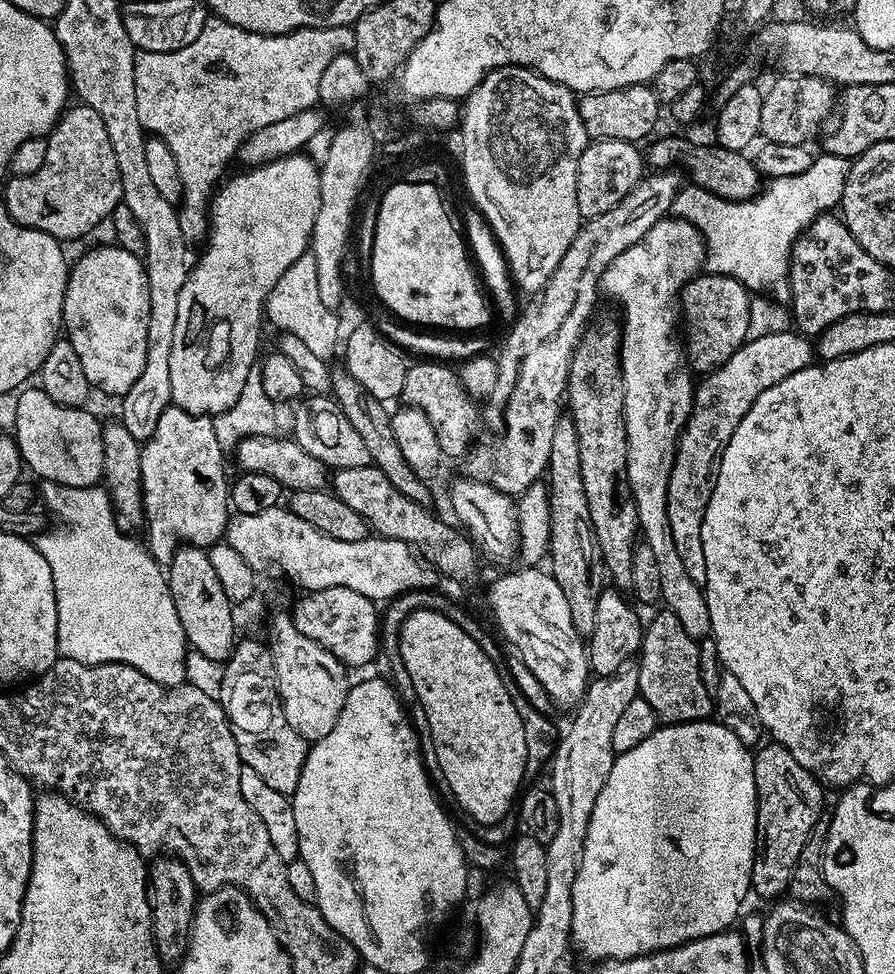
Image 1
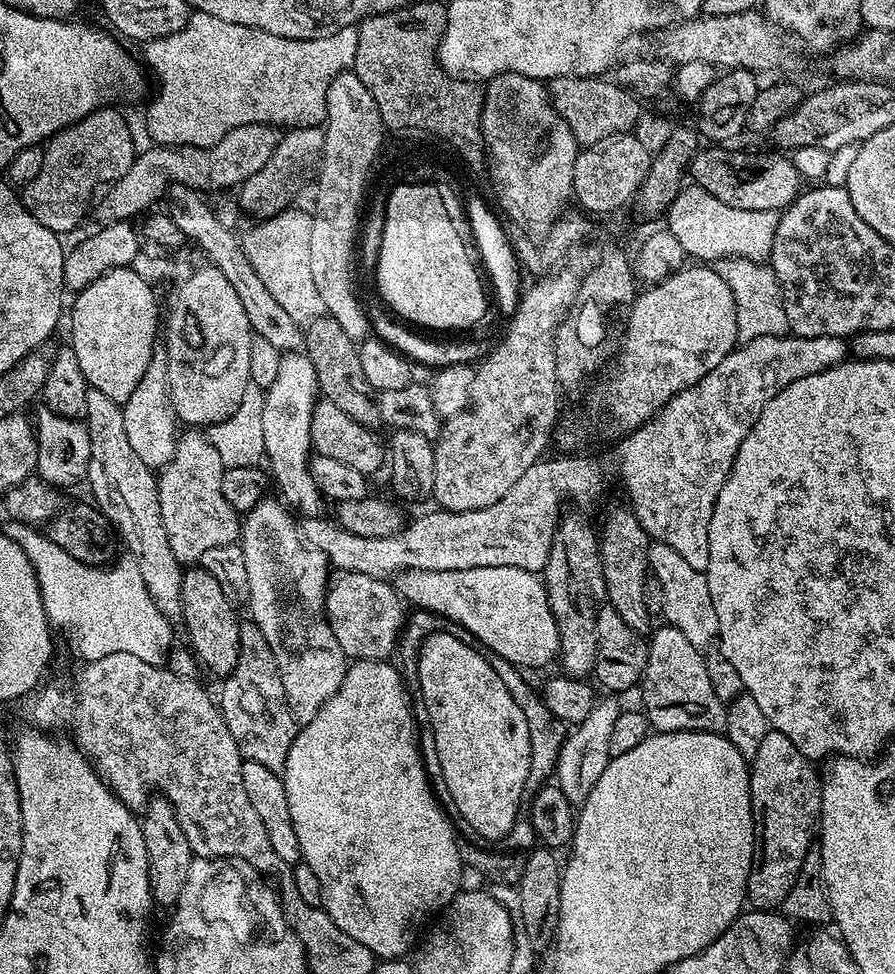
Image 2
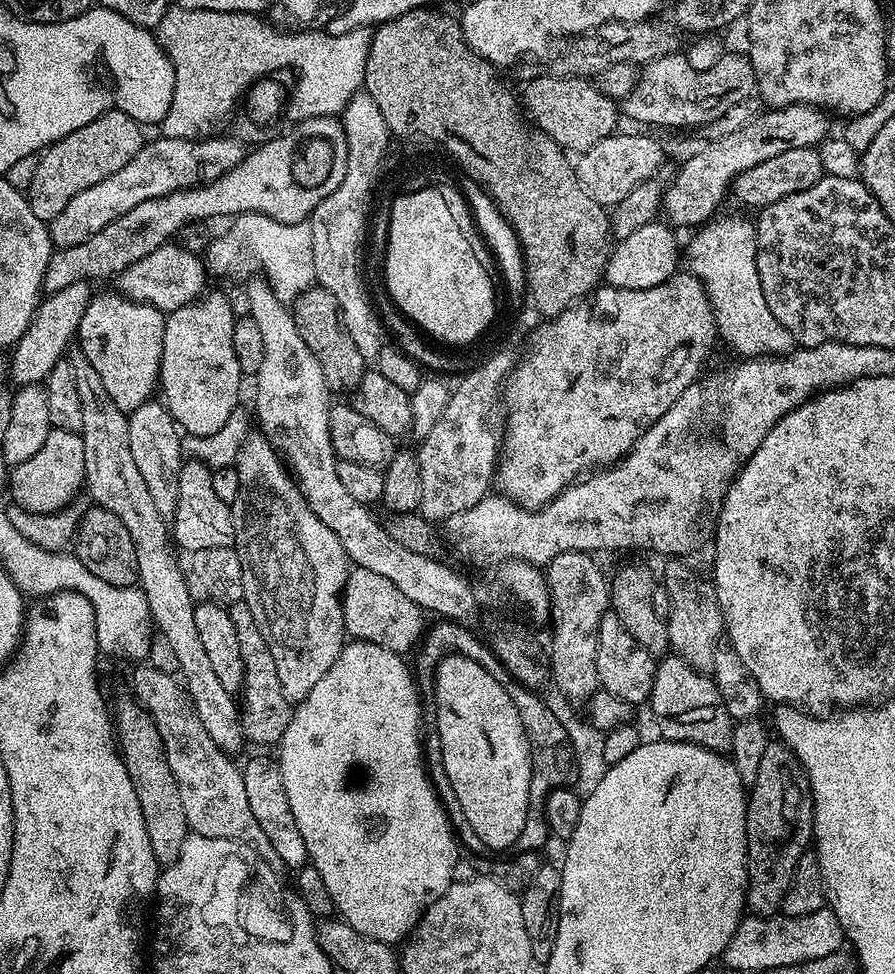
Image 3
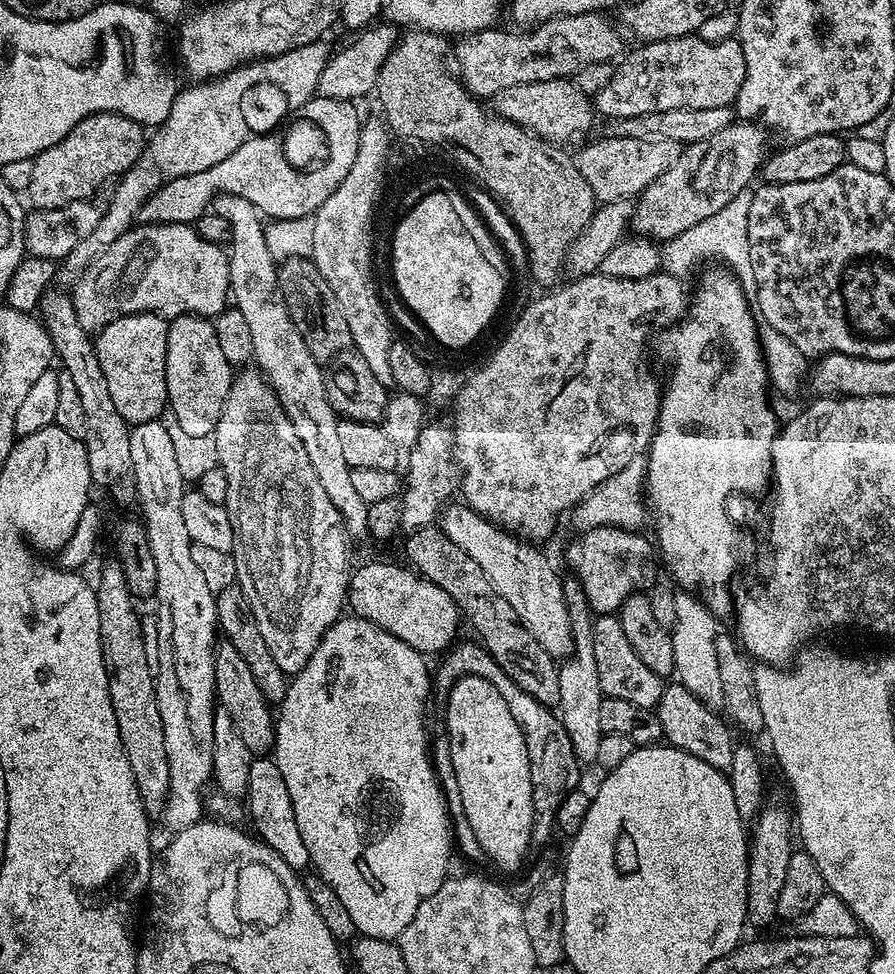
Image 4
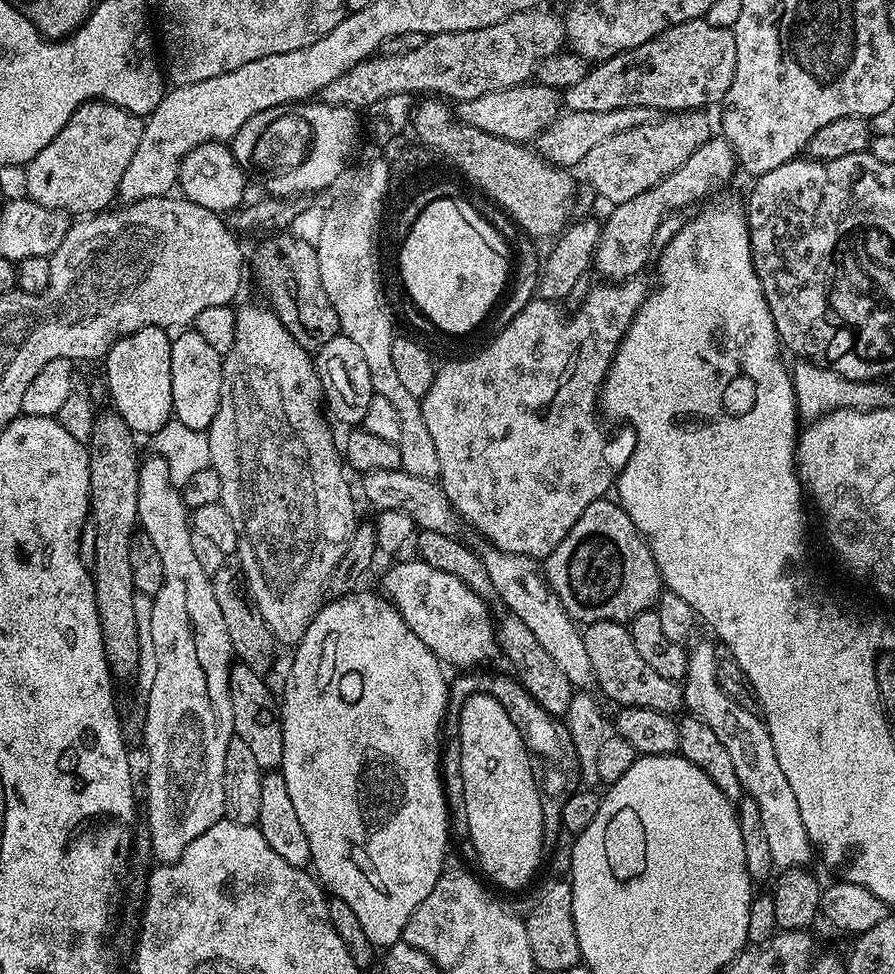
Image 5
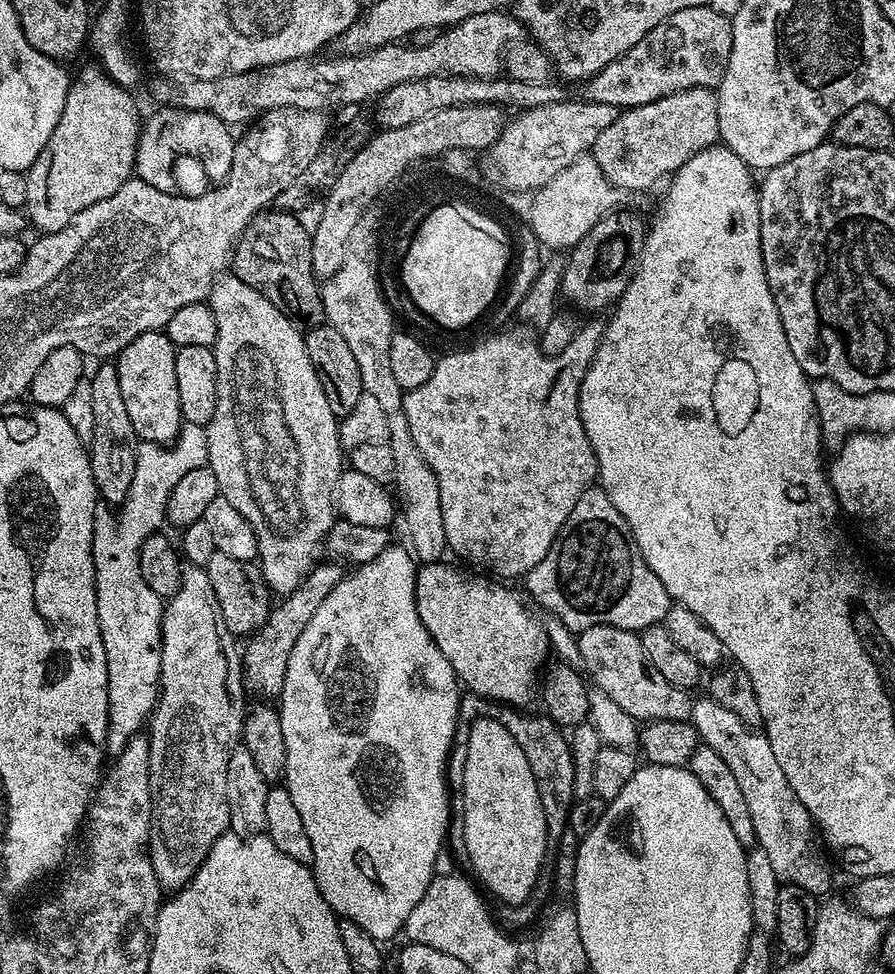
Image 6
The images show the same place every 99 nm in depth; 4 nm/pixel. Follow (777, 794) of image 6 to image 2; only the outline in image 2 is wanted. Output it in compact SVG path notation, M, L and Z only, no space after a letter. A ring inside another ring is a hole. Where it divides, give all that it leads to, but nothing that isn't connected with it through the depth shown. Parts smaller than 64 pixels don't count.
M659 542L648 545L648 566L658 586L662 586L663 619L668 619L665 621L671 627L682 630L682 634L686 634L696 648L707 649L717 639L718 630L718 614L714 614L714 602L710 602L707 575L689 566L678 550Z

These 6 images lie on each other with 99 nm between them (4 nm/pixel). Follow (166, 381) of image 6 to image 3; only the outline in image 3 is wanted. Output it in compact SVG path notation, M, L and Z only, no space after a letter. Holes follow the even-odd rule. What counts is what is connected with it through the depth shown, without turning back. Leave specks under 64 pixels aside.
M119 291L104 292L93 295L86 306L86 314L82 314L82 322L76 331L78 351L98 370L98 378L102 378L102 386L106 386L106 394L114 398L114 406L125 414L138 410L148 400L153 399L160 383L160 363L162 362L162 338L164 337L165 313L156 309L153 304L143 304L120 295Z

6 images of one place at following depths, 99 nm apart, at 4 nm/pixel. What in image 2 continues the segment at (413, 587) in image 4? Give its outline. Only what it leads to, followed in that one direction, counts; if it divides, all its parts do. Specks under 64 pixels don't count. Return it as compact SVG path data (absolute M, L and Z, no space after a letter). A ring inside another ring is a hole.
M345 572L337 577L328 585L324 617L330 630L334 630L334 638L338 638L338 646L342 646L345 657L353 661L388 660L391 652L397 651L406 623L405 605L400 593L387 579L379 576Z

